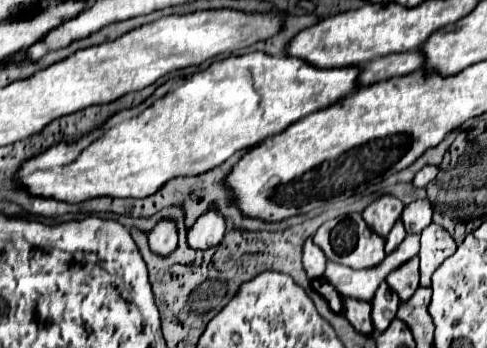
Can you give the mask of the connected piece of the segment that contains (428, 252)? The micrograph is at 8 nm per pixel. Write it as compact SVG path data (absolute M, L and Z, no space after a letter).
M430 223L428 229L422 231L422 245L420 245L420 285L430 285L432 273L456 251L456 241L452 235L436 225Z

